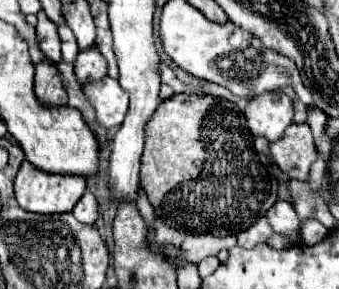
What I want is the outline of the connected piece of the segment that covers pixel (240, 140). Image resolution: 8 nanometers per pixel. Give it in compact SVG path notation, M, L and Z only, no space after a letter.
M174 94L160 102L152 118L146 122L146 144L140 164L140 186L146 192L156 216L166 226L184 230L186 234L230 236L250 228L278 200L278 180L258 158L244 114L234 102L214 96Z

